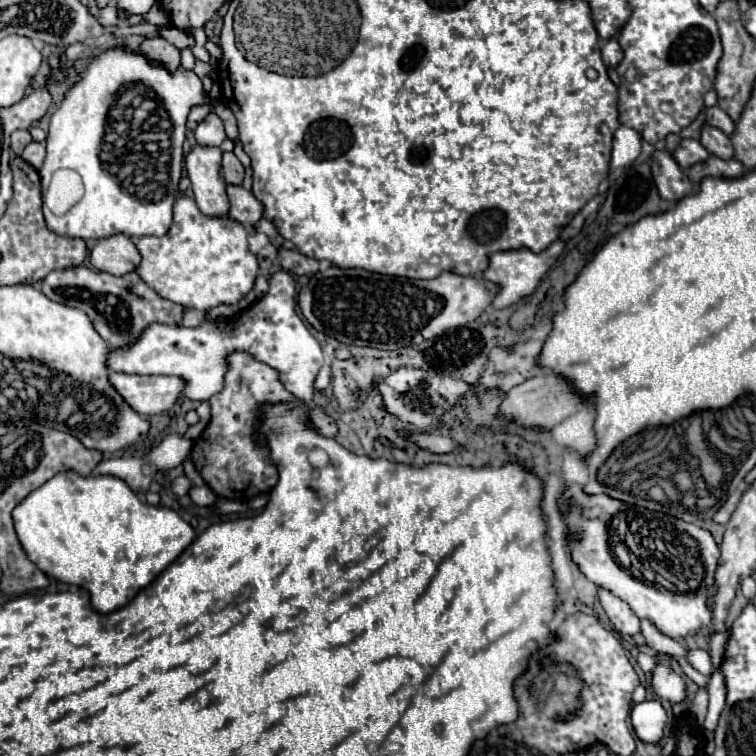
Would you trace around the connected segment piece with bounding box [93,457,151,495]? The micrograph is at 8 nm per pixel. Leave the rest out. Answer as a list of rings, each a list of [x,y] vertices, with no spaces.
[[[113,457],[103,459],[95,469],[93,475],[113,475],[123,479],[135,493],[147,493],[151,479],[141,473],[141,459],[139,457]]]

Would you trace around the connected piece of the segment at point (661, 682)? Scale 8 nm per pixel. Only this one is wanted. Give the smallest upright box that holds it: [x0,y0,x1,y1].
[653,655,687,703]

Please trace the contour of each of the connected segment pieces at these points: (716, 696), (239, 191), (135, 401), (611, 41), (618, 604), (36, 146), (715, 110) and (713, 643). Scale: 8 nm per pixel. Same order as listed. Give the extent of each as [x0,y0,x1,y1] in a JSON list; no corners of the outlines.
[[703,671,727,731],[227,185,263,225],[109,373,183,417],[601,37,623,67],[597,587,639,635],[23,143,45,169],[705,107,735,135],[707,633,729,669]]

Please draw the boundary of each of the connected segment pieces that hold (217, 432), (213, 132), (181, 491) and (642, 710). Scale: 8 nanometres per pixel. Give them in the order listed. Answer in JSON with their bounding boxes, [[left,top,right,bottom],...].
[[191,351,293,501],[195,113,227,145],[173,475,193,497],[631,701,667,743]]

